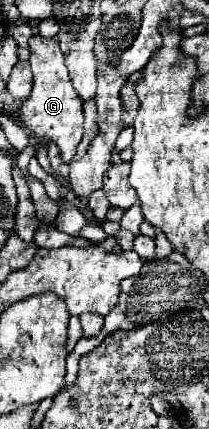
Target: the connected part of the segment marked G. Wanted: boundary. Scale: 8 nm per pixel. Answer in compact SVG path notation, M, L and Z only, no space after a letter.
M34 35L30 41L30 67L34 73L34 85L30 97L22 103L18 113L18 123L34 137L38 143L56 143L62 161L68 163L76 155L76 147L82 139L82 99L74 91L68 69L64 65L64 55L58 47L58 39L44 39Z

